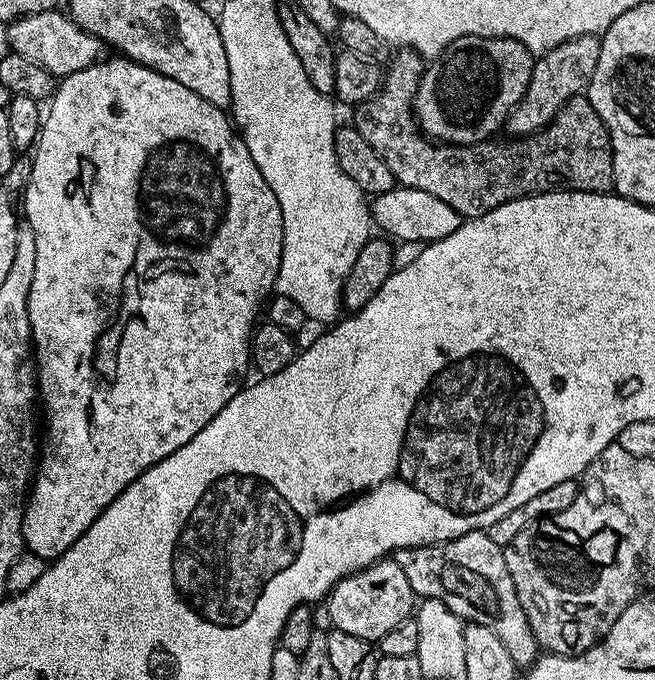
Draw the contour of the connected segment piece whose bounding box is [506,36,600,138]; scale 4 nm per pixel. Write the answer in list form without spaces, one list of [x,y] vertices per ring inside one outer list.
[[[595,36],[570,38],[543,53],[532,65],[530,86],[526,86],[526,94],[508,114],[507,131],[512,131],[511,135],[519,138],[530,136],[551,124],[567,100],[581,95],[587,89],[590,78],[594,78],[594,70],[598,67],[599,53],[600,42]]]

